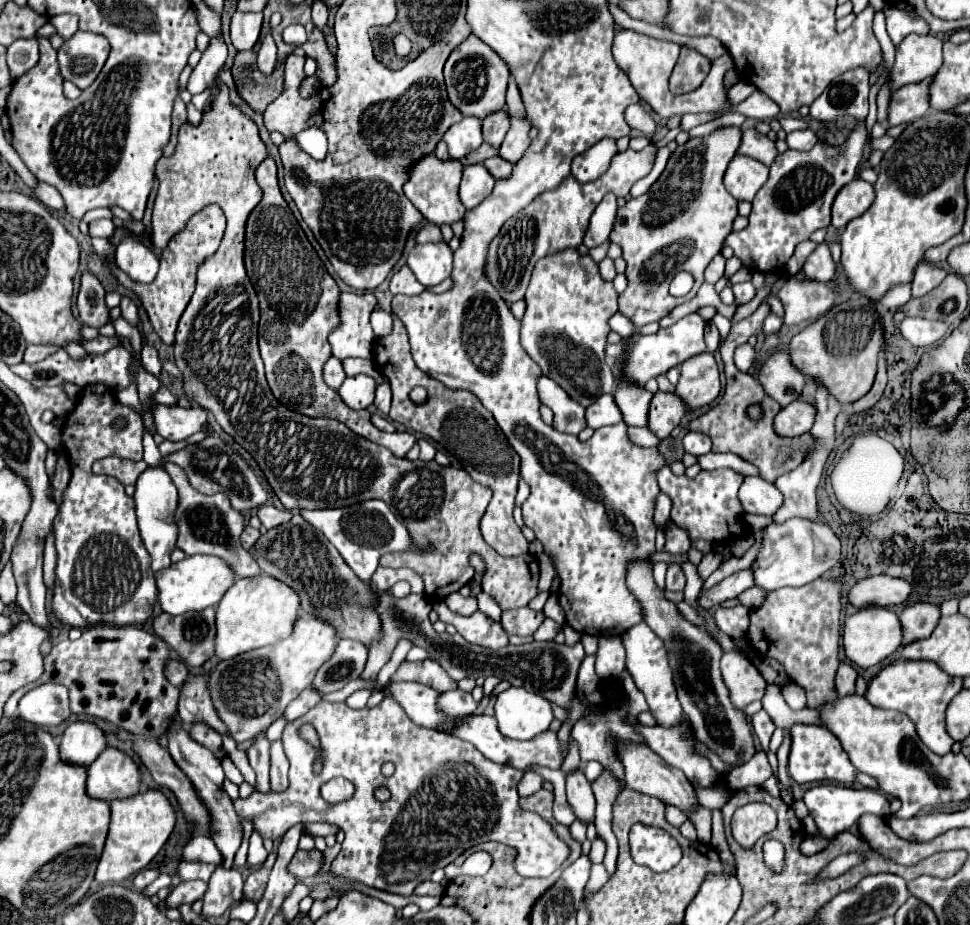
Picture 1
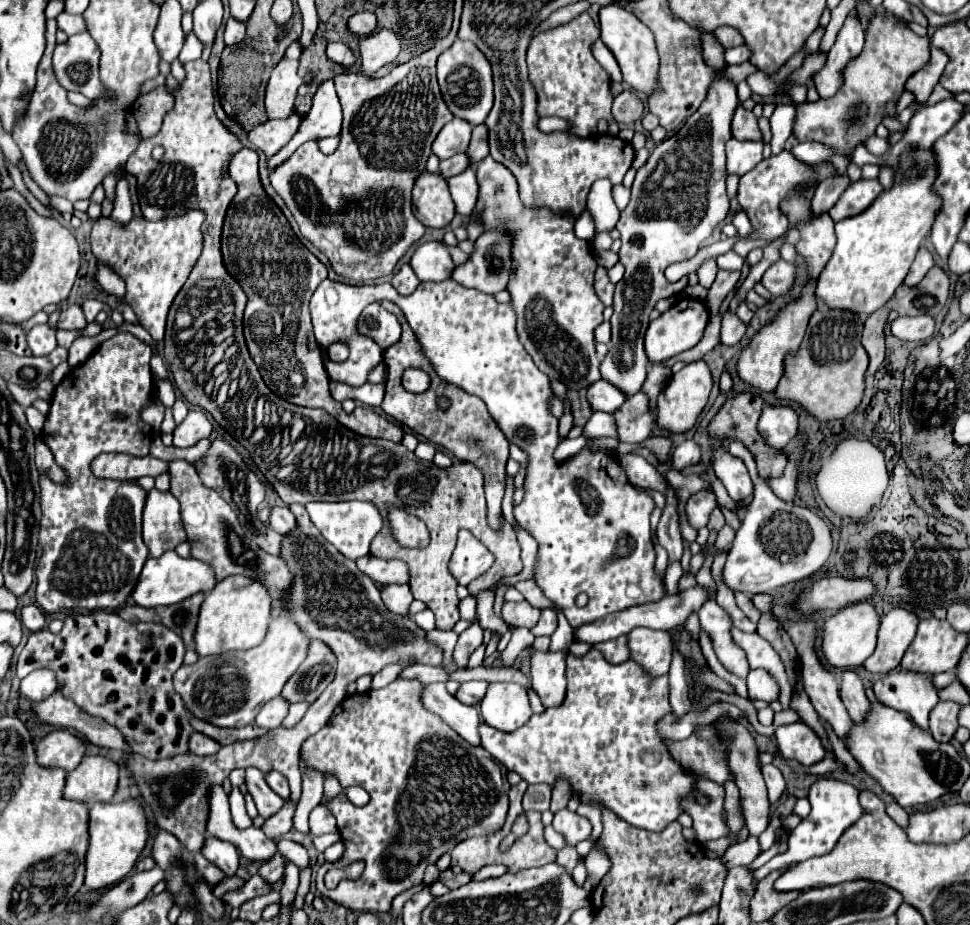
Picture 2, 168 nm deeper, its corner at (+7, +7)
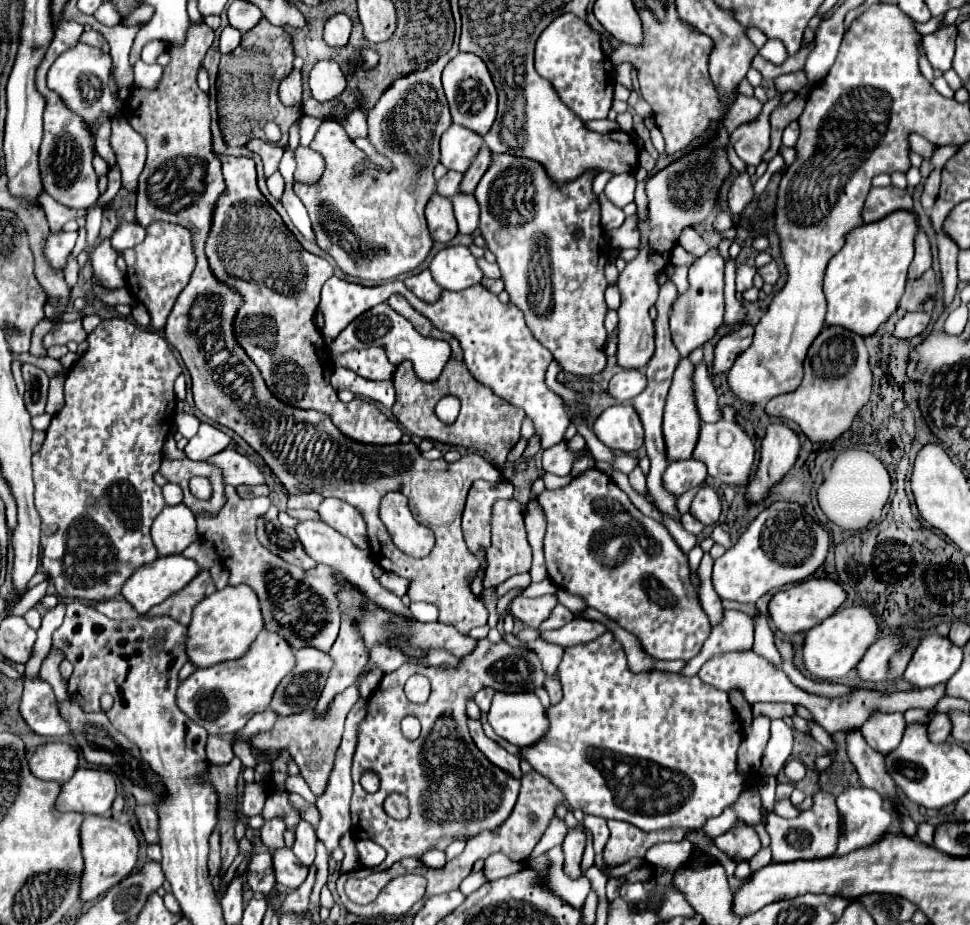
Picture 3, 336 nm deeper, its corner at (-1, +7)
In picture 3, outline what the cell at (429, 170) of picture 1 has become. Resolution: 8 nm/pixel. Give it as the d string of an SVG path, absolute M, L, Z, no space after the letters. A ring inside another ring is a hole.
M437 192L429 198L429 204L425 206L425 218L433 240L449 242L457 234L457 222L453 216L451 200Z

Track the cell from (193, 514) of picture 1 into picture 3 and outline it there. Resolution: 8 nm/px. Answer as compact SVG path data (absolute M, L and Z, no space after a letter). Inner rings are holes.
M225 486L223 508L215 514L201 512L195 516L197 532L203 540L211 542L219 558L225 560L229 584L249 584L257 592L267 630L281 632L281 636L285 636L295 650L303 646L313 646L321 648L323 652L329 652L337 638L341 622L341 612L337 612L335 598L339 584L333 578L333 570L325 564L317 564L317 568L311 570L301 570L269 552L255 536L255 520L267 510L267 496L243 500L237 496L233 486Z

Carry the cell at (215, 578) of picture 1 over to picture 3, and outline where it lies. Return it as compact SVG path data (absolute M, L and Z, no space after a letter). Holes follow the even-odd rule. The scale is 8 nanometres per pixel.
M173 554L173 556L159 556L157 560L153 560L151 564L141 566L127 582L125 588L121 590L121 594L135 606L135 610L139 614L145 614L149 608L161 604L163 600L167 600L171 594L181 592L195 576L197 572L201 572L199 564L191 558L185 558L181 554Z

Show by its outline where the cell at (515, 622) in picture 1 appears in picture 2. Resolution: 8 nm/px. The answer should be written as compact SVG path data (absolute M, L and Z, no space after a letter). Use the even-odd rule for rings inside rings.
M523 600L523 602L507 602L507 604L503 604L501 616L509 626L533 628L537 624L537 620L539 620L539 610L533 608L527 600Z

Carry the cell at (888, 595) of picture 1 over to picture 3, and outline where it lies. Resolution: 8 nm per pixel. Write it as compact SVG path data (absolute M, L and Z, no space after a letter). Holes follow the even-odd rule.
M809 578L797 586L791 586L787 590L779 590L773 600L769 602L769 614L775 622L775 628L783 634L795 634L795 632L803 632L809 630L813 626L817 626L819 622L823 622L825 618L829 618L835 610L839 610L839 606L847 600L847 592L843 590L843 586L835 580L821 580L821 578Z

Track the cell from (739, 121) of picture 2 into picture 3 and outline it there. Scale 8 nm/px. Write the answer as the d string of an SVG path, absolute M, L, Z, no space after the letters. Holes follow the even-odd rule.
M743 94L737 96L737 100L733 102L733 108L729 110L729 114L725 116L725 126L729 132L733 132L735 128L753 122L759 114L761 114L761 104L757 98L747 98Z

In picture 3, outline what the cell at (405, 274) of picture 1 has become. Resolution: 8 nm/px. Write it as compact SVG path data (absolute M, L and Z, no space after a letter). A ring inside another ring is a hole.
M421 270L419 274L413 274L413 276L405 278L403 282L405 282L405 286L407 286L417 298L421 298L421 300L425 300L425 302L433 302L433 300L437 300L437 296L441 294L441 286L433 282L429 270Z

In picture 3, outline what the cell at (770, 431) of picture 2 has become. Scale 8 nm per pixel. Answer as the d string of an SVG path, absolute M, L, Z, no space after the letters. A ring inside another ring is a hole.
M773 422L767 426L767 434L761 446L761 462L755 472L757 480L751 480L747 488L749 502L763 500L767 490L791 470L799 448L799 436L793 428L783 422Z

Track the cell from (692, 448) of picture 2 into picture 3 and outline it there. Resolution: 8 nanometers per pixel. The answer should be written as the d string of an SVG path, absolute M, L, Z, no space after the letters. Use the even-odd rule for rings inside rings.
M687 458L687 460L675 460L667 466L663 474L665 488L673 492L675 496L681 496L693 486L699 486L707 478L707 468L701 460Z

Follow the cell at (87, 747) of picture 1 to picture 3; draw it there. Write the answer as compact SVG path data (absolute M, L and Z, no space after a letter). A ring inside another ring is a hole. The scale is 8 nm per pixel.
M63 742L41 744L29 760L31 772L41 780L57 780L65 784L77 770L79 752Z

